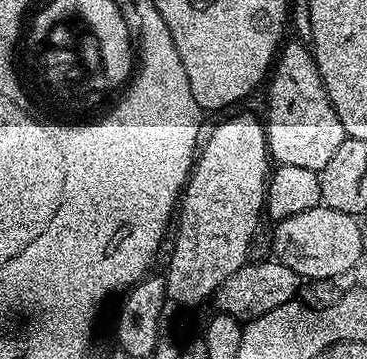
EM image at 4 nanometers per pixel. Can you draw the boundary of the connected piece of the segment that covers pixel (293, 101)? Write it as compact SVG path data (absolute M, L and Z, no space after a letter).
M298 40L289 41L280 47L267 82L269 111L263 117L265 145L274 163L320 172L347 135L327 96L312 49Z

